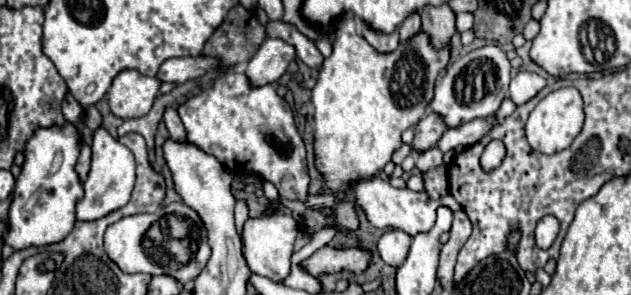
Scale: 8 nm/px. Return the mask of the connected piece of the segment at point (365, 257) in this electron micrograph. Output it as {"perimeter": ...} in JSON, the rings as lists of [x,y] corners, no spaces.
{"perimeter":[[[322,246],[310,258],[302,260],[300,268],[312,276],[338,274],[342,270],[362,274],[370,266],[370,258],[372,258],[372,254],[358,246],[352,246],[352,248]]]}

